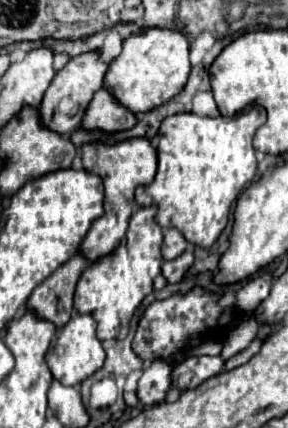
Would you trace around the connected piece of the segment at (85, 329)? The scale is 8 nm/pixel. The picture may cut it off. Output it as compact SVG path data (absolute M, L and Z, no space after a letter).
M75 312L71 316L71 320L57 332L55 350L51 350L47 356L47 366L55 380L59 380L65 386L77 386L85 378L95 374L97 370L101 370L101 366L105 362L105 350L103 350L99 338L95 336L95 328L97 328L97 322L91 318L91 314Z

